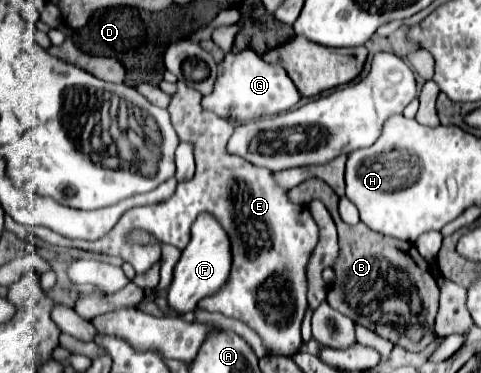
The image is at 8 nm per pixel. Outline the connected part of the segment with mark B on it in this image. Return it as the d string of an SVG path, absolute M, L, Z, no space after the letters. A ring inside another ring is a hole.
M309 179L289 191L293 201L301 197L321 199L329 209L337 231L339 231L339 249L341 255L333 271L337 273L337 283L329 287L327 303L339 313L351 317L357 325L363 325L393 345L403 347L405 351L421 351L435 339L435 315L439 309L439 287L427 267L427 261L419 255L417 247L395 237L385 237L373 233L363 223L351 227L341 221L337 213L339 197L329 185L321 179ZM381 289L381 293L379 293ZM373 291L373 293L371 293ZM377 297L395 297L395 299L377 299Z

